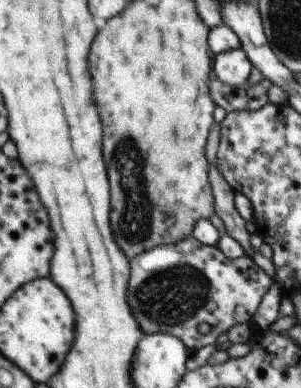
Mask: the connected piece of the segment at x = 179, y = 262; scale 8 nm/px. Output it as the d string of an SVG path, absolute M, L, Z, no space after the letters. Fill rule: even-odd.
M191 235L174 244L154 247L131 259L127 301L143 333L171 334L178 337L190 352L196 352L204 345L220 341L234 325L252 323L253 315L259 309L261 299L267 293L272 280L249 255L228 258L218 247L205 245ZM201 323L207 323L210 327L205 335L199 332Z

